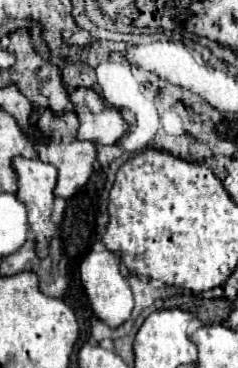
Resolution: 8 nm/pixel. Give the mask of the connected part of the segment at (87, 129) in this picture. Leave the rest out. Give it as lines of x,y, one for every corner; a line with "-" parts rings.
75,88
69,94
73,112
79,118
79,140
89,140
95,144
115,144
125,132
127,124
119,110
107,104
91,88

